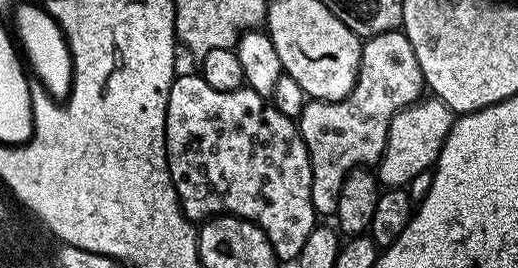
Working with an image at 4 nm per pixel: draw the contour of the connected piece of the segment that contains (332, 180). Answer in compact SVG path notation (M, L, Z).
M395 30L369 37L363 43L358 63L358 77L343 100L311 99L302 107L302 114L297 117L296 123L298 131L302 133L302 141L306 143L306 153L310 159L312 206L319 217L333 217L337 213L340 202L340 186L344 186L346 177L350 175L353 168L374 166L382 159L382 151L386 148L386 139L392 118L401 108L406 108L419 99L423 90L424 81L420 62L416 62L412 42L408 42L405 32Z

